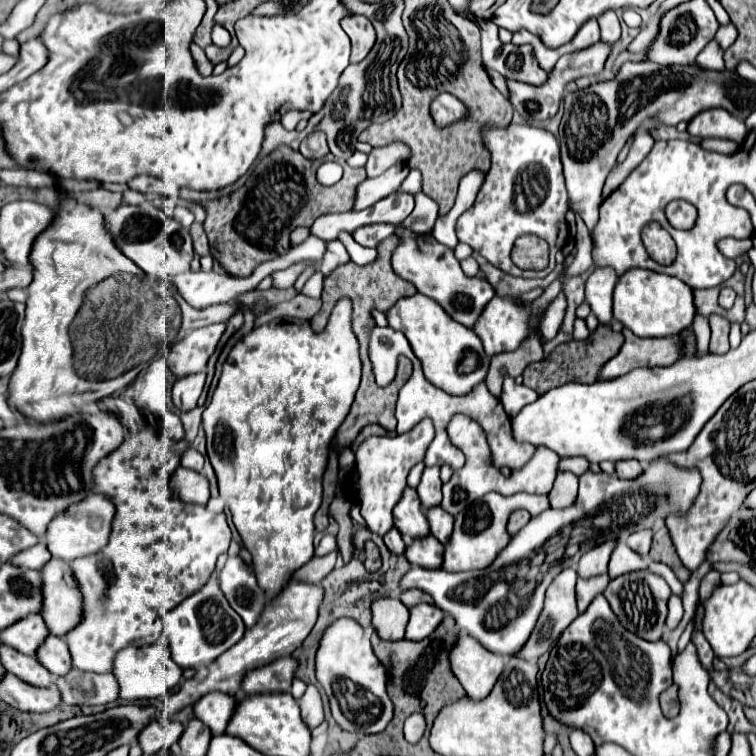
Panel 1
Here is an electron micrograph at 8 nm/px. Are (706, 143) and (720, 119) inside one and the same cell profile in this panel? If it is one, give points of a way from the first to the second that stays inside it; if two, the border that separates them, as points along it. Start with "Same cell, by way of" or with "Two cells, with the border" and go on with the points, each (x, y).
Two cells, with the border (701, 139), (727, 139), (735, 141), (739, 145)

